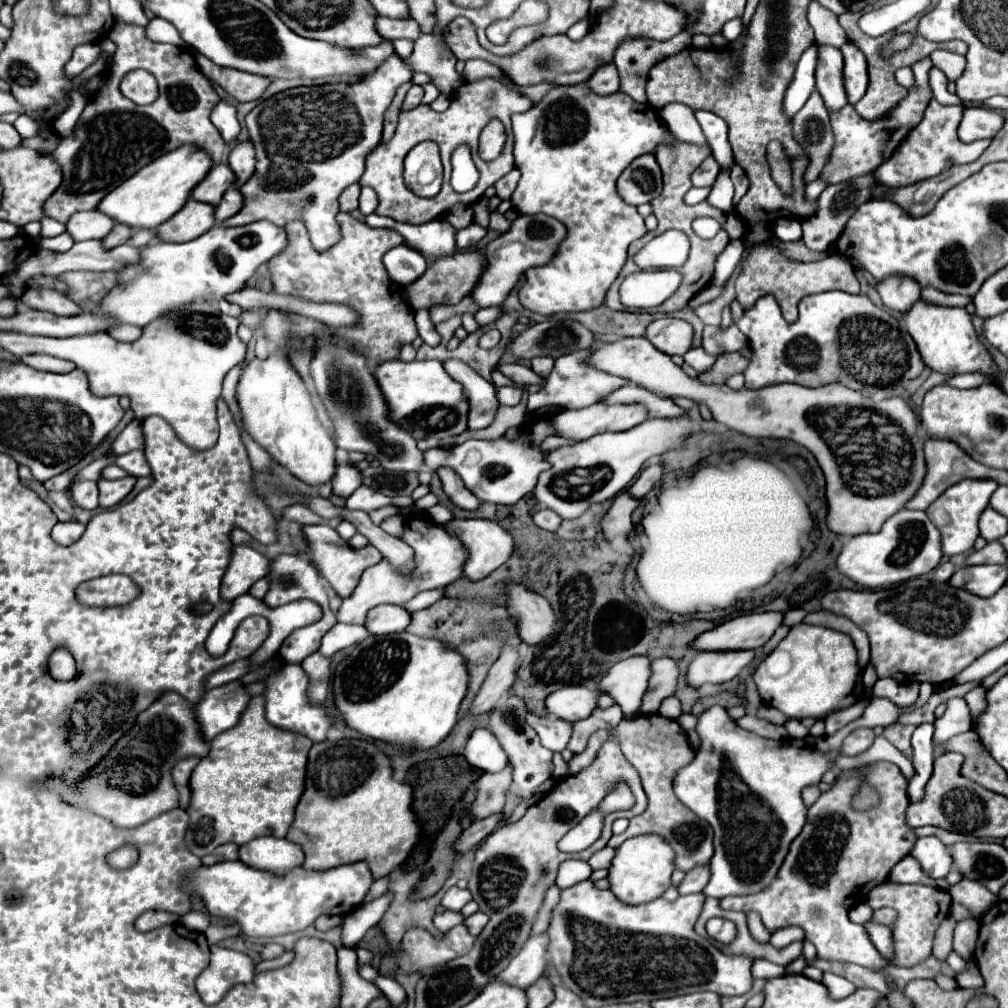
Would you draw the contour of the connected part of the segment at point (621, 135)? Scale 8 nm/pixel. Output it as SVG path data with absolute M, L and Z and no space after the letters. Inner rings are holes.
M585 83L553 87L537 105L525 113L513 115L511 121L515 135L515 165L521 171L519 185L511 197L515 211L523 215L545 213L563 221L569 229L569 235L561 243L553 261L525 273L525 285L519 291L519 299L523 307L541 315L595 309L603 305L611 283L621 273L629 245L647 233L637 207L627 205L621 199L615 183L633 159L643 153L655 153L659 145L673 145L675 137L663 119L659 121L659 115L651 105L637 103L625 93L603 97L587 89Z

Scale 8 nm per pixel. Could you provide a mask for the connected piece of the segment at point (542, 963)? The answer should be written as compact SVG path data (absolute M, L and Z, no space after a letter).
M547 933L531 935L527 945L523 945L523 949L519 951L519 955L511 959L509 967L503 973L499 973L499 981L507 981L509 985L521 989L533 985L545 973L545 967L549 963L547 945L549 945Z

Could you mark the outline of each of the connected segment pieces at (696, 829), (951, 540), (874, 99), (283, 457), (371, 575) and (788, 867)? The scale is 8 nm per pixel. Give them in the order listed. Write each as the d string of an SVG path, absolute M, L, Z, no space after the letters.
M657 713L655 715L639 715L635 719L623 719L615 729L597 731L597 733L591 735L587 749L583 753L577 753L569 761L571 775L579 773L581 769L585 769L595 759L599 747L605 743L605 739L611 733L615 733L619 737L623 755L637 769L637 773L641 777L641 783L643 783L643 789L645 789L645 793L649 797L649 805L641 815L629 819L629 827L627 827L625 833L613 835L607 845L617 849L629 837L645 835L645 833L657 833L675 849L677 869L687 873L695 865L709 865L709 861L713 857L713 829L711 829L711 825L707 825L707 821L703 821L695 813L691 813L673 793L673 777L675 777L677 769L681 769L683 765L687 765L695 757L695 751L689 745L685 731L679 727L677 721L665 719L665 717L657 715Z
M965 479L949 487L929 509L927 515L935 523L935 527L943 535L943 555L957 555L957 553L967 553L973 549L975 539L979 537L979 515L983 509L989 505L989 499L993 491L999 487L997 481L993 479Z
M847 11L847 13L841 14L838 20L841 27L847 31L847 37L851 39L851 43L857 45L857 47L863 51L863 55L867 57L867 65L869 65L869 89L867 89L865 97L857 103L857 111L859 111L861 117L867 117L867 119L873 119L873 121L875 121L875 119L883 119L883 115L887 115L887 113L893 109L893 105L899 103L908 93L905 87L901 87L901 85L895 81L895 71L897 71L899 67L905 67L905 65L909 65L909 63L915 63L915 61L927 57L927 55L929 55L931 51L935 51L935 49L947 49L947 51L961 53L961 55L967 53L967 45L965 45L963 41L933 43L933 41L927 41L927 39L915 35L913 43L911 43L907 49L897 51L897 53L893 53L891 57L883 57L883 55L881 55L881 49L883 49L885 43L891 41L891 37L889 37L889 35L883 35L883 37L869 37L869 35L865 35L857 24L859 18L860 13Z
M271 353L267 359L253 359L241 373L237 385L237 403L241 427L257 441L277 463L309 485L329 483L335 475L335 445L323 429L309 389L287 365L283 353Z
M427 515L407 517L405 525L403 525L403 535L399 539L407 541L407 545L413 547L413 551L415 551L415 569L409 575L403 575L387 559L381 559L377 565L365 569L365 573L361 575L361 581L355 587L355 591L351 593L351 597L342 600L341 609L337 613L339 621L363 625L365 619L367 619L369 609L373 609L381 603L405 605L419 591L447 587L449 583L463 577L463 565L467 561L467 547L457 537L449 535L443 525L431 521Z
M885 761L873 763L873 765L869 765L869 773L867 773L865 781L871 783L877 789L877 793L881 795L881 805L877 809L861 811L861 813L851 809L849 801L855 795L857 777L849 777L849 771L843 771L837 785L831 791L821 793L821 797L815 801L815 805L809 807L807 823L805 823L803 831L797 835L797 839L791 843L789 855L787 855L783 867L779 869L779 875L773 881L773 885L769 889L765 889L763 893L755 893L755 895L747 895L747 897L725 897L725 899L721 899L721 907L731 909L731 911L743 911L743 913L757 911L763 917L763 923L769 931L779 931L779 929L791 927L791 925L801 927L805 931L805 939L809 939L817 947L817 957L821 957L821 959L849 961L849 963L857 963L857 965L863 965L873 971L885 969L889 965L889 961L875 949L865 927L851 923L847 913L853 905L867 901L867 893L873 887L877 887L889 879L891 869L913 849L917 835L905 821L909 797L905 791L907 779L899 771L899 767L893 763L885 763Z

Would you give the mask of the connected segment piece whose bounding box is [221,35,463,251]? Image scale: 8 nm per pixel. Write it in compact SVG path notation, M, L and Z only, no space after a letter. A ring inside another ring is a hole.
M421 35L417 39L415 49L409 59L411 61L403 63L397 55L391 55L379 67L377 73L371 73L371 77L367 75L363 81L353 83L353 85L333 83L333 85L321 85L321 87L295 87L295 89L281 91L281 93L261 101L261 105L257 105L245 117L249 137L251 137L251 141L255 145L255 153L257 153L257 169L251 175L251 179L241 185L241 191L245 191L243 209L237 215L233 215L231 219L223 221L221 225L237 227L237 225L247 225L247 223L263 219L263 221L271 221L271 223L283 227L291 219L301 219L309 231L311 245L317 251L327 251L335 243L339 243L341 229L335 221L337 199L345 187L349 187L361 179L361 175L365 171L365 155L373 147L377 147L381 141L383 115L389 109L397 87L411 81L411 75L415 69L419 69L419 71L425 69L425 73L431 77L431 83L445 95L451 95L463 83L463 77L453 69L453 61L457 61L455 55L451 53L451 49L447 49L445 41L439 39L437 35Z

